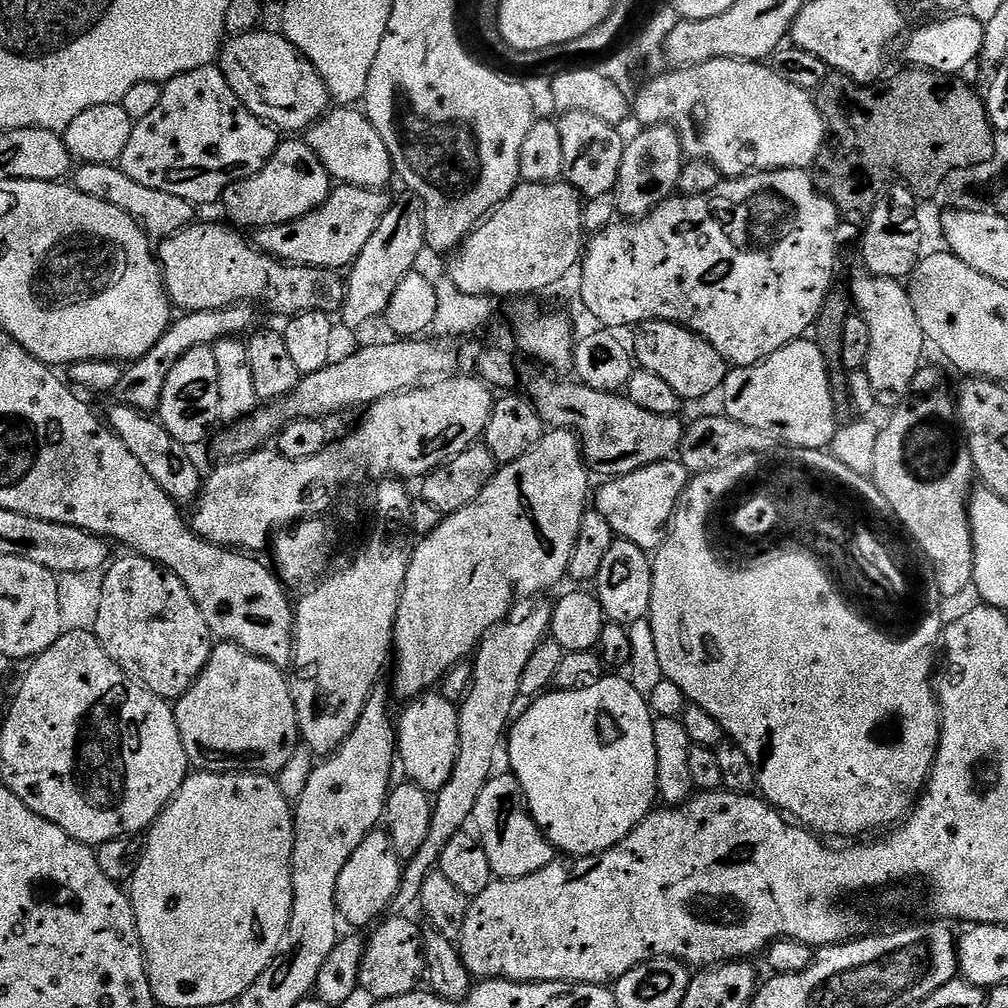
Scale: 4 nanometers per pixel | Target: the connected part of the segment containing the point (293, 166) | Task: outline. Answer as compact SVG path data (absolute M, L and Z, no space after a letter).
M288 138L276 147L276 153L259 174L238 180L224 191L222 205L233 225L240 226L245 220L251 226L278 226L302 218L325 204L333 187L332 175L311 146L303 139Z

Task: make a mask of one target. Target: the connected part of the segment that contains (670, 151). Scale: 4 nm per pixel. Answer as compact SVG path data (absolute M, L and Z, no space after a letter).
M653 124L640 130L633 140L629 139L622 154L622 170L616 183L616 210L621 217L639 218L648 215L657 204L669 199L676 192L678 178L682 174L686 157L680 147L680 135L675 128L666 124Z

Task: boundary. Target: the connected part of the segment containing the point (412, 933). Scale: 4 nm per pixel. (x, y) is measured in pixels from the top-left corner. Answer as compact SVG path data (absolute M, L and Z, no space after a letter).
M396 914L393 920L385 919L375 925L372 937L367 937L364 957L360 967L359 987L366 989L374 1000L398 998L407 992L417 991L424 976L424 938L422 928L412 920L404 920L403 915Z

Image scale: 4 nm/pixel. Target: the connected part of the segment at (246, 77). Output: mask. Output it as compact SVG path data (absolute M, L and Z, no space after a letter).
M276 30L264 31L231 37L221 47L218 67L226 82L230 82L230 90L238 94L240 101L259 120L271 124L281 133L288 132L284 134L303 133L329 111L328 87L322 82L318 70L314 70L311 62L287 37Z

